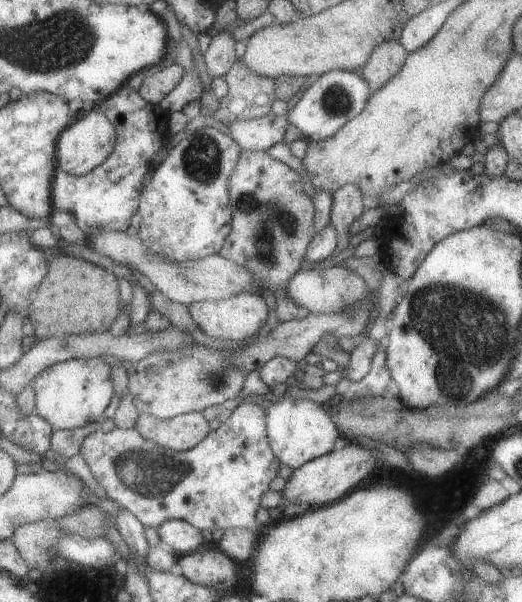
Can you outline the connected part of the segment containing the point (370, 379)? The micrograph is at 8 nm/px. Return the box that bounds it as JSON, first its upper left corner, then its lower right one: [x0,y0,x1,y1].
[335,336,394,401]

